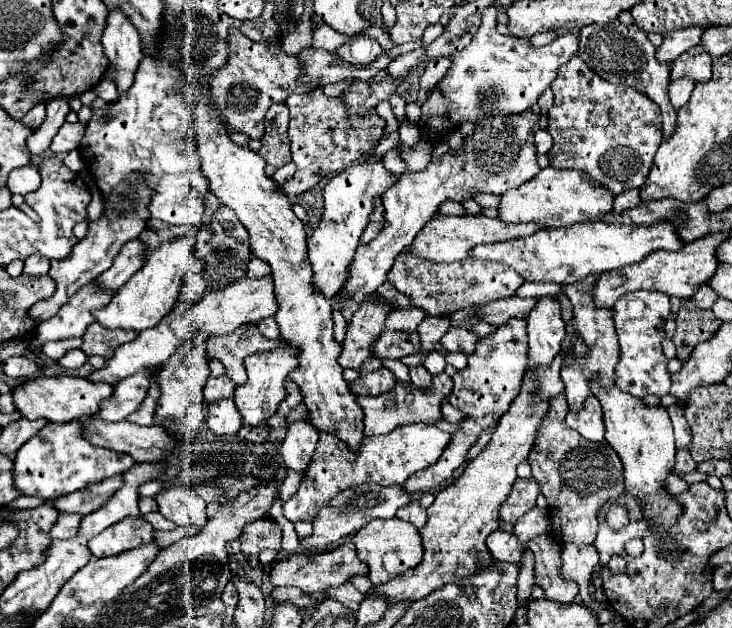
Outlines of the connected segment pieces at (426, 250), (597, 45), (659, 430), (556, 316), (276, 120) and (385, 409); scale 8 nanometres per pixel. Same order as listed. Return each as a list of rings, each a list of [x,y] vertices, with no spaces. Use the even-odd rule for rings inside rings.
[[[436,215],[426,227],[418,233],[414,239],[410,251],[422,259],[430,259],[436,263],[454,263],[454,261],[464,261],[470,251],[480,245],[480,243],[496,243],[496,241],[506,241],[514,237],[528,237],[540,229],[546,229],[546,225],[538,223],[504,223],[498,219],[490,219],[486,215],[464,215],[464,217],[446,217],[446,215]]]
[[[620,21],[606,23],[606,25],[590,25],[580,29],[580,49],[578,55],[586,61],[586,65],[596,71],[608,83],[622,83],[628,87],[638,89],[640,93],[648,95],[654,103],[658,103],[662,111],[662,135],[668,139],[676,129],[676,109],[668,99],[668,83],[670,83],[670,69],[672,61],[662,63],[656,59],[656,47],[648,41],[644,29],[636,25],[624,25]]]
[[[596,377],[588,383],[590,393],[600,401],[602,413],[604,413],[604,425],[606,425],[606,441],[608,445],[620,455],[624,463],[624,477],[626,477],[626,493],[634,497],[644,499],[644,517],[652,523],[656,531],[670,529],[682,507],[674,501],[674,497],[662,487],[664,479],[674,469],[674,435],[670,427],[670,417],[666,407],[648,407],[642,403],[642,399],[614,387],[602,387],[596,383]]]
[[[540,297],[538,305],[528,315],[528,369],[550,365],[560,353],[560,343],[566,337],[566,323],[560,317],[560,305],[554,297]]]
[[[284,103],[272,105],[264,119],[266,135],[262,137],[262,147],[260,147],[258,155],[274,167],[282,167],[292,161],[290,141],[286,135],[288,121],[290,121],[290,115],[288,115],[288,107]]]
[[[440,373],[434,377],[432,385],[428,389],[416,389],[408,383],[396,381],[396,385],[378,397],[358,397],[358,403],[364,409],[364,435],[384,435],[394,431],[396,427],[410,425],[410,423],[436,423],[442,419],[442,403],[450,397],[452,391],[452,379],[446,373]]]

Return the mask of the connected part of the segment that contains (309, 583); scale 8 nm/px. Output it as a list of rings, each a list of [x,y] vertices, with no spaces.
[[[342,543],[340,547],[336,547],[334,551],[328,553],[320,553],[320,555],[304,555],[304,553],[292,553],[286,561],[278,561],[272,571],[270,571],[270,581],[276,587],[282,585],[292,585],[302,589],[304,593],[316,593],[316,591],[324,591],[330,587],[340,587],[344,583],[348,583],[354,575],[368,575],[368,567],[366,563],[362,563],[356,557],[356,547],[354,543]]]

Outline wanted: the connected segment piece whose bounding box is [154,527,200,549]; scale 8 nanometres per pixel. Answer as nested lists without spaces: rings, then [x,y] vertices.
[[[176,527],[174,531],[156,531],[154,533],[154,539],[156,539],[156,543],[160,545],[160,549],[166,549],[168,545],[172,545],[172,543],[176,543],[176,541],[180,541],[182,537],[186,537],[186,535],[192,535],[192,533],[198,533],[200,529],[182,529],[182,527]]]

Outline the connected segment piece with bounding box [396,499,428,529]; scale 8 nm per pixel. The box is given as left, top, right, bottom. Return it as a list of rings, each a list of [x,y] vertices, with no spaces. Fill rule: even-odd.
[[[414,499],[414,501],[410,501],[406,507],[398,509],[396,517],[400,517],[400,519],[404,519],[404,521],[414,523],[418,529],[422,529],[422,527],[426,525],[426,519],[428,519],[428,517],[426,517],[426,509],[422,509],[422,507],[420,507],[418,499]]]

